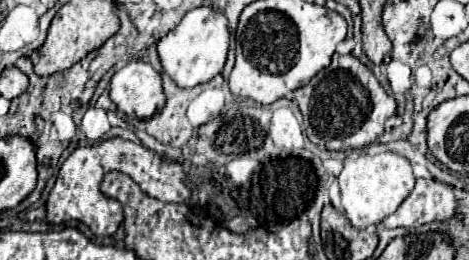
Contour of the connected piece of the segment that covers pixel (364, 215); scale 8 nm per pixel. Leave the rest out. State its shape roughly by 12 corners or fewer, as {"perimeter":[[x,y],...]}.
{"perimeter":[[359,151],[337,177],[351,225],[381,223],[413,191],[397,153]]}

